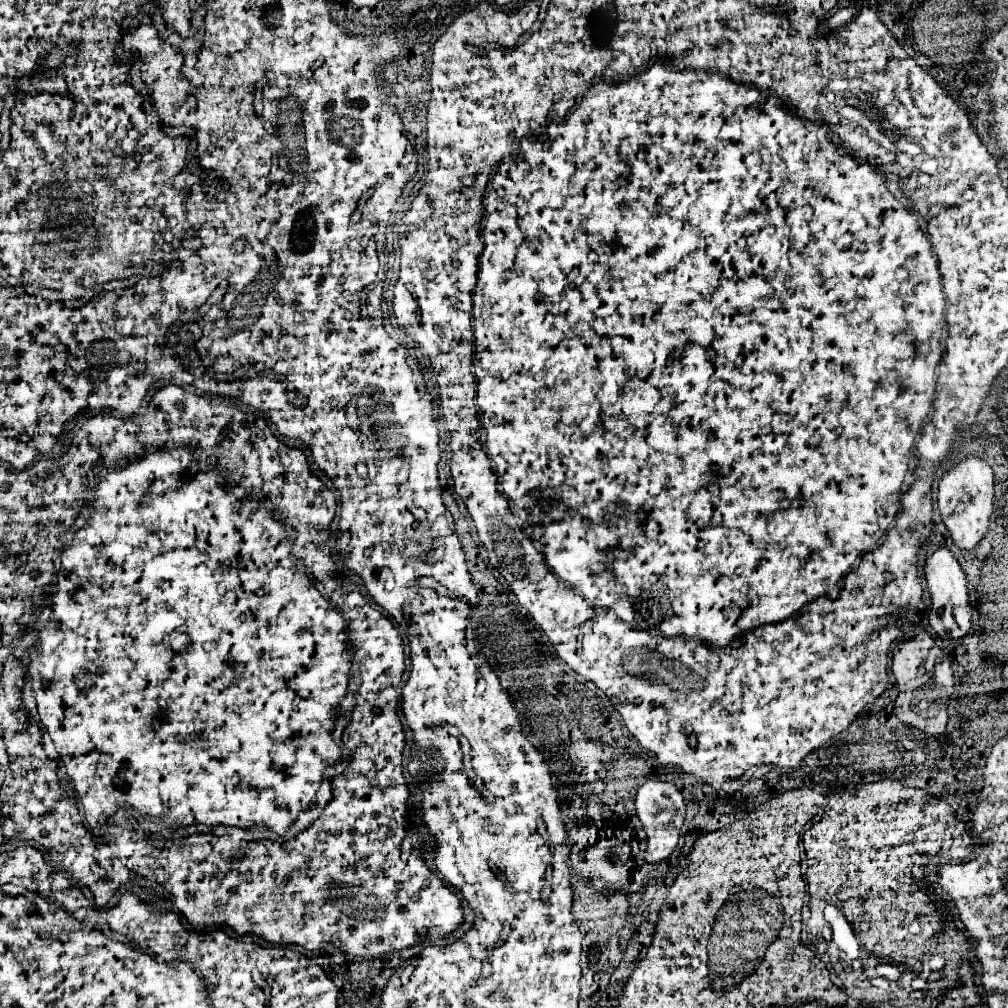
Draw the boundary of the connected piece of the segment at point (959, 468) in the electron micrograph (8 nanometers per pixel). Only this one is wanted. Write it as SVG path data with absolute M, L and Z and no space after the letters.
M968 455L942 475L938 485L938 509L944 525L950 531L952 541L958 547L974 549L980 543L990 525L992 499L994 499L994 471L982 457Z

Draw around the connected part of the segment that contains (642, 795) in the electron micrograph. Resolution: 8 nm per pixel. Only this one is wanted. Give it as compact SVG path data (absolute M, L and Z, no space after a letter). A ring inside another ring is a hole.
M646 781L636 793L636 815L646 829L648 849L646 849L644 859L648 863L660 863L662 859L668 859L670 853L674 851L674 847L678 845L680 827L682 827L682 821L686 815L686 803L684 803L684 797L680 795L680 791L676 789L676 785L662 783L662 781Z

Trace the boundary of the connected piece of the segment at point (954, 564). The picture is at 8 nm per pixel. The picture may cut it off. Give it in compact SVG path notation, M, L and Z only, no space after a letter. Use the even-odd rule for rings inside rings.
M946 543L938 545L926 555L924 579L926 579L930 601L932 601L932 607L928 611L928 621L934 633L948 639L964 637L970 631L970 607L968 607L970 601L968 601L968 591L966 591L966 575L960 563L956 561L952 549Z

